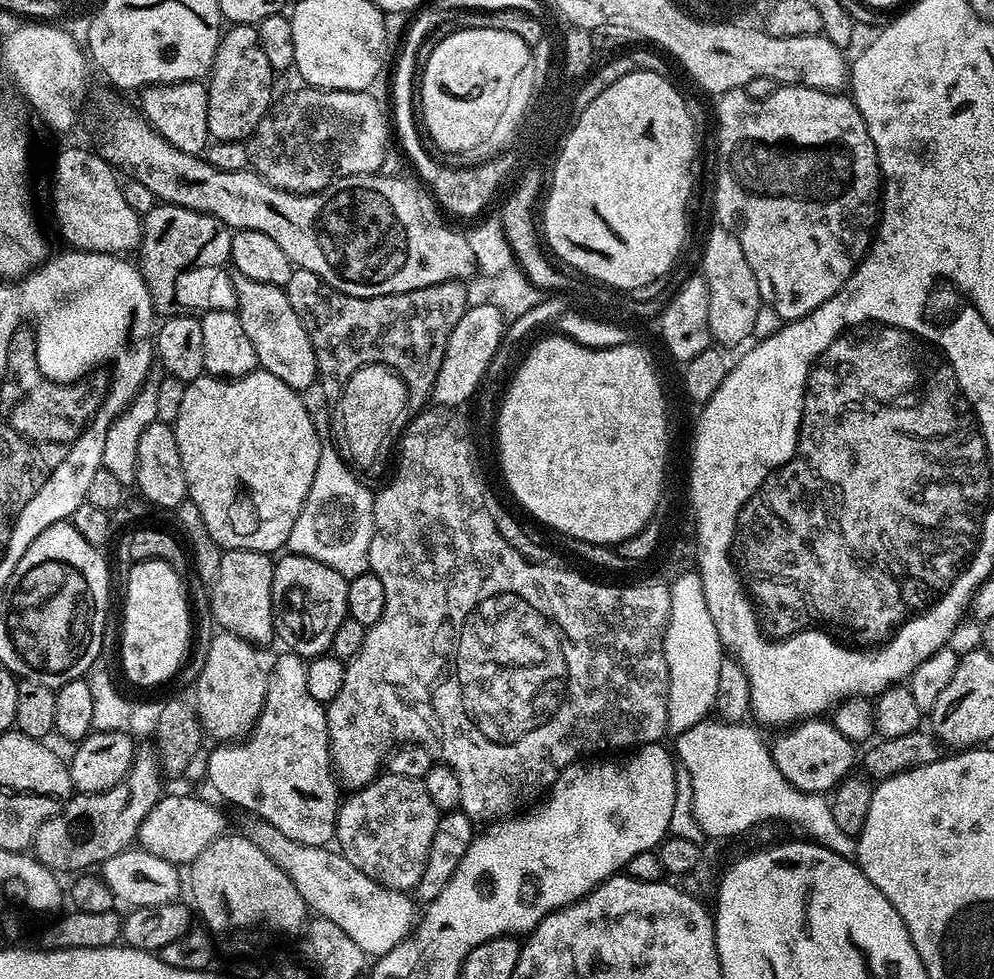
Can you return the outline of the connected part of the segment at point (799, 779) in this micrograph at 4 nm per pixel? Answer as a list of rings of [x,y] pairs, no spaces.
[[[824,718],[801,720],[789,727],[770,744],[772,758],[786,781],[798,790],[828,794],[849,775],[854,745]]]

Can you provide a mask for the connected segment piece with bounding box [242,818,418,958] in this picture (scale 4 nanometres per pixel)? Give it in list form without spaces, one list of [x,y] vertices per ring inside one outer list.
[[[259,818],[251,822],[253,824],[242,828],[243,835],[254,842],[254,846],[258,846],[258,850],[262,850],[270,862],[280,867],[294,886],[298,886],[298,894],[302,894],[317,917],[334,922],[334,926],[339,926],[348,937],[354,938],[354,942],[358,942],[369,957],[387,956],[390,950],[400,947],[400,943],[413,934],[418,924],[418,904],[409,893],[374,882],[374,878],[362,874],[358,866],[350,866],[339,850],[299,844],[286,838],[282,830],[274,830],[270,822]]]

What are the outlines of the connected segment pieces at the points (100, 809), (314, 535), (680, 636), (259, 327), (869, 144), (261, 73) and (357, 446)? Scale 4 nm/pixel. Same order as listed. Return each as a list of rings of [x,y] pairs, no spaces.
[[[141,743],[137,747],[136,757],[132,760],[132,769],[128,771],[126,778],[122,778],[122,782],[118,782],[118,786],[105,792],[73,795],[57,816],[42,824],[32,840],[36,859],[57,874],[63,874],[63,872],[80,874],[85,870],[95,869],[92,868],[95,864],[96,867],[103,866],[110,858],[114,858],[114,854],[125,851],[139,837],[142,822],[146,814],[150,814],[150,810],[154,810],[154,806],[160,801],[165,791],[165,783],[165,777],[160,770],[160,758],[156,754],[155,747],[151,743]]]
[[[319,415],[315,421],[316,431],[320,434],[318,470],[314,470],[310,494],[298,514],[298,522],[294,522],[294,530],[290,530],[286,548],[293,556],[309,556],[338,570],[338,574],[351,578],[369,571],[368,551],[374,530],[374,492],[355,476],[357,473],[350,467],[349,461],[336,453],[331,440],[331,422]]]
[[[699,571],[684,572],[671,581],[670,618],[664,635],[664,653],[668,667],[668,732],[679,734],[709,719],[716,707],[718,670],[726,659],[718,626],[706,604]]]
[[[239,274],[233,277],[232,288],[236,291],[234,308],[242,322],[242,330],[246,330],[246,338],[254,342],[257,365],[263,371],[274,374],[274,378],[282,378],[282,382],[286,382],[286,386],[295,392],[307,393],[307,388],[311,384],[315,385],[318,380],[316,351],[298,314],[294,314],[294,306],[290,306],[283,287],[279,284],[254,282]]]
[[[790,84],[780,86],[770,97],[761,100],[752,100],[744,88],[721,92],[717,100],[720,100],[716,104],[716,120],[720,123],[720,169],[716,172],[716,216],[720,219],[717,220],[719,227],[738,238],[742,254],[746,254],[746,262],[750,262],[750,270],[754,270],[761,301],[767,307],[769,304],[781,316],[781,321],[800,320],[840,292],[840,287],[852,277],[852,271],[860,265],[872,246],[878,227],[878,205],[882,200],[882,177],[874,142],[866,130],[862,114],[856,108],[855,100],[844,97],[840,92],[823,92]]]
[[[232,24],[221,35],[220,45],[206,80],[208,90],[208,135],[213,141],[244,142],[251,138],[256,128],[274,104],[270,61],[258,42],[255,24]]]
[[[368,364],[360,367],[347,380],[338,403],[349,461],[357,469],[368,468],[402,414],[407,411],[408,390],[404,380],[382,364]]]

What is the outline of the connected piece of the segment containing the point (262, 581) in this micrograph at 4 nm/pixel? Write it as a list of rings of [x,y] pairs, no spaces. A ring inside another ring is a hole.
[[[230,548],[221,551],[220,554],[220,566],[218,568],[218,578],[210,586],[210,592],[212,592],[212,616],[220,623],[219,627],[223,631],[229,632],[230,634],[238,634],[238,638],[248,640],[250,643],[257,646],[265,646],[271,640],[274,640],[276,636],[276,618],[272,611],[272,579],[274,578],[274,560],[269,553],[266,552],[255,552],[254,550],[242,550],[241,548]]]

